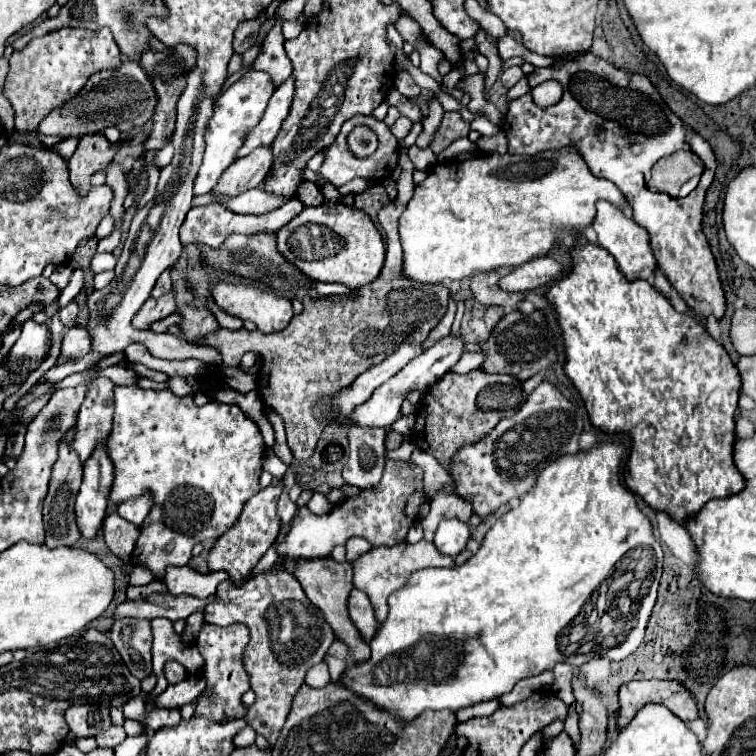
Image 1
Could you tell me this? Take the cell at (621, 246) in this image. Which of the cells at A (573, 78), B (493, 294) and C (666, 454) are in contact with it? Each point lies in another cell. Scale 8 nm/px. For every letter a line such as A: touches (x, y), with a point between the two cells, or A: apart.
A: touches (648, 236)
B: apart
C: touches (619, 268)

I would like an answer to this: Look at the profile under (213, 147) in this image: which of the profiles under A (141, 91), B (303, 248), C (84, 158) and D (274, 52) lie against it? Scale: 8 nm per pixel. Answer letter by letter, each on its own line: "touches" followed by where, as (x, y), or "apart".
A: apart
B: apart
C: apart
D: touches (268, 74)

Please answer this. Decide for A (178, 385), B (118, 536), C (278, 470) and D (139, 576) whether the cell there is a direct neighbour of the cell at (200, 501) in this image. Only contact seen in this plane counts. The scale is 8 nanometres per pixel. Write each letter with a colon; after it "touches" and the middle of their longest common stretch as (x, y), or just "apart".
A: touches (180, 395)
B: touches (136, 542)
C: touches (262, 459)
D: touches (146, 568)

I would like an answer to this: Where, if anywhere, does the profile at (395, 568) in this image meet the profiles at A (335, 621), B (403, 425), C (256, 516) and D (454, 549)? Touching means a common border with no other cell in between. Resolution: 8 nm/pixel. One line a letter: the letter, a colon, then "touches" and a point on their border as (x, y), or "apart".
A: touches (353, 575)
B: apart
C: apart
D: touches (442, 552)

